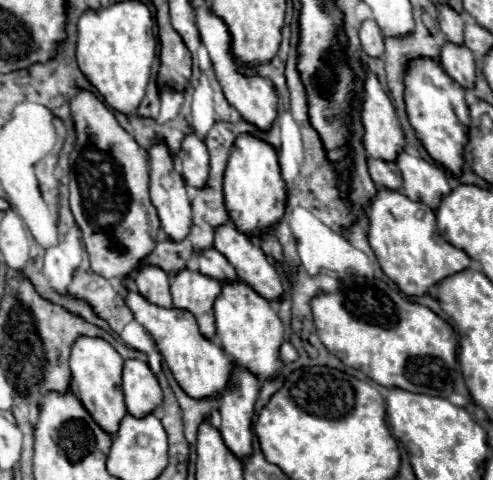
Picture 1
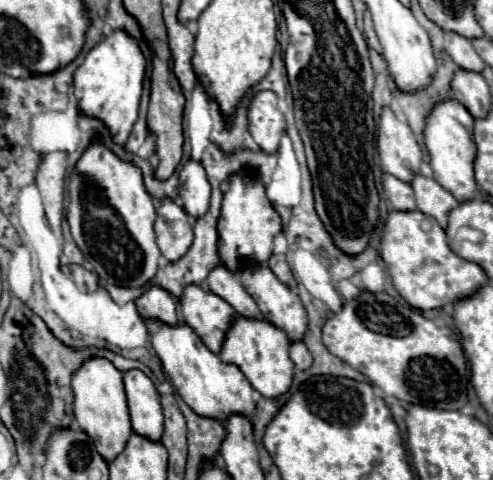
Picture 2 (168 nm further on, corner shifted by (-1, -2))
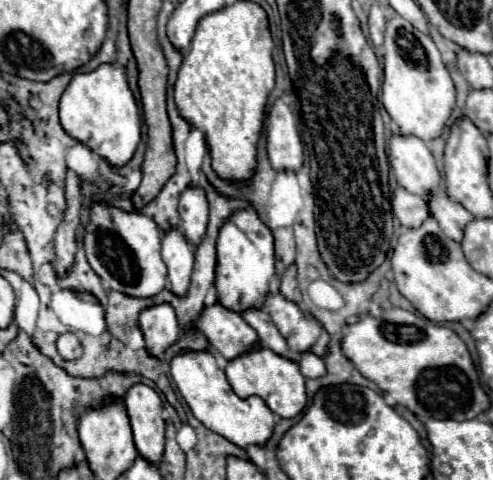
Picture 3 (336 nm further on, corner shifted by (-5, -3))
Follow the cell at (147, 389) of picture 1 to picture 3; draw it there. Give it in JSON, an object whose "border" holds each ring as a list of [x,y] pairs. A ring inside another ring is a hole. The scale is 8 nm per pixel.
{"border":[[[135,383],[125,393],[125,407],[131,419],[131,429],[139,455],[151,463],[159,463],[165,447],[161,397],[149,385]]]}

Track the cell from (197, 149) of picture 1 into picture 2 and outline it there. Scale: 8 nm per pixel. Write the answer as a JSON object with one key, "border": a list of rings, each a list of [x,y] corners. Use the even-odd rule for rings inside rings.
{"border":[[[189,160],[179,172],[179,202],[183,210],[193,218],[201,218],[209,210],[209,196],[211,186],[203,166]]]}

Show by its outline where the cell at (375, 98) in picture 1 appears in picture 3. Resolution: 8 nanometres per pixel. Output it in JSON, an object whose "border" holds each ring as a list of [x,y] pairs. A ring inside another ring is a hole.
{"border":[[[393,133],[389,139],[389,163],[397,183],[407,191],[427,199],[431,191],[439,189],[441,175],[425,141]]]}

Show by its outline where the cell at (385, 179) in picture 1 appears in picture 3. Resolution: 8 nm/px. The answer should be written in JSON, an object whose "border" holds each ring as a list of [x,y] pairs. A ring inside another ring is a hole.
{"border":[[[403,187],[395,189],[391,205],[393,205],[395,217],[403,227],[419,227],[429,217],[427,203],[419,195],[413,195]]]}

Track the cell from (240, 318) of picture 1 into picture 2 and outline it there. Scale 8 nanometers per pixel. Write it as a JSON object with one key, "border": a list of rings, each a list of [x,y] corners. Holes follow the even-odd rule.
{"border":[[[237,316],[227,332],[219,358],[225,364],[235,364],[259,394],[263,394],[265,398],[279,398],[289,392],[293,380],[295,364],[289,358],[289,346],[291,340],[283,330],[271,326],[265,320],[249,320]]]}

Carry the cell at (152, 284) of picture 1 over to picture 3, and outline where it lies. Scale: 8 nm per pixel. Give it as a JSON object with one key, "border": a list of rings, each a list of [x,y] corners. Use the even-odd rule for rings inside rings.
{"border":[[[159,303],[143,309],[139,327],[143,331],[147,349],[157,357],[179,337],[177,315],[169,303]]]}

